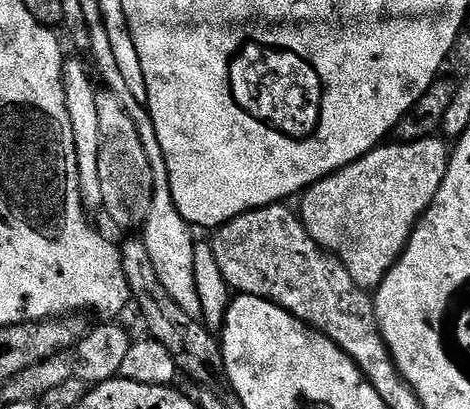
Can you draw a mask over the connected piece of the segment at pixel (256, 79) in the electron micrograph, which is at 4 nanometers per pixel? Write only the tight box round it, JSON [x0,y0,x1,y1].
[229,39,327,142]

